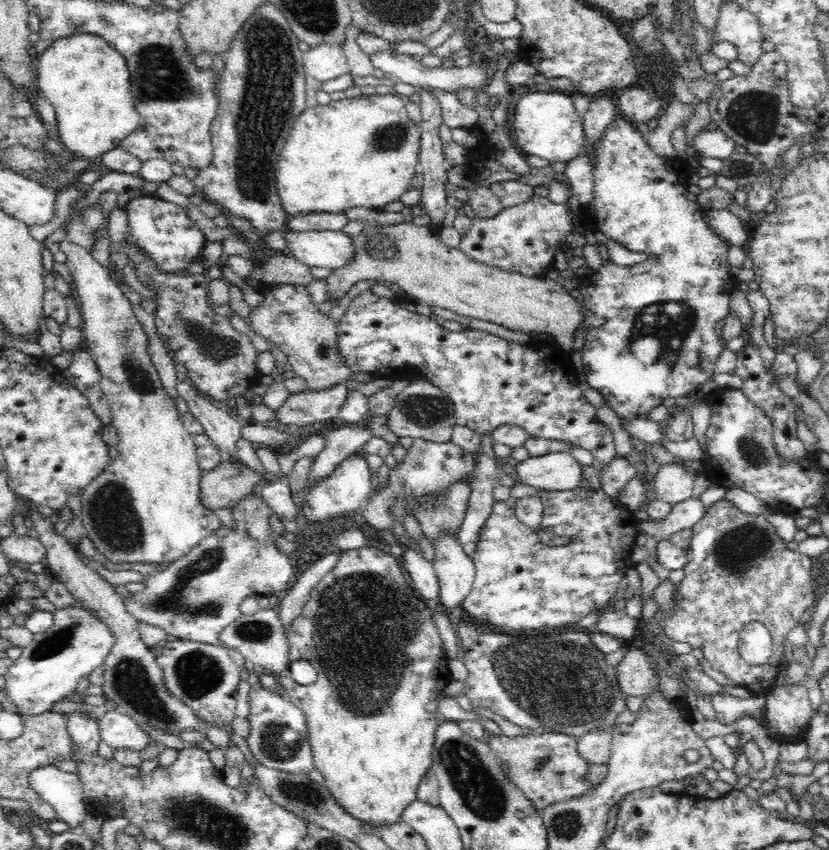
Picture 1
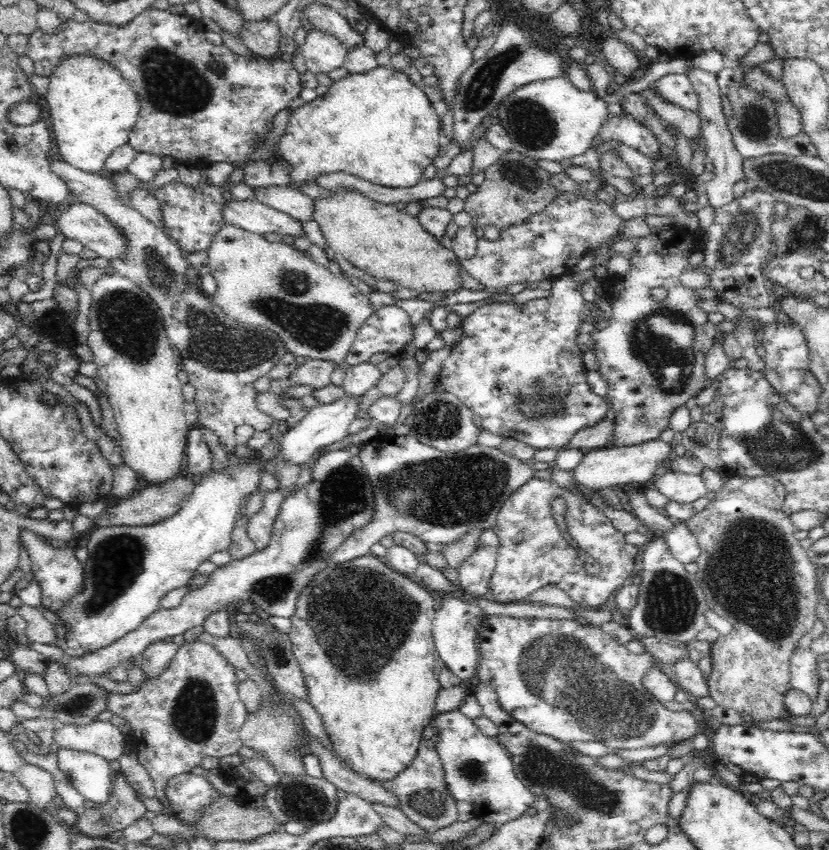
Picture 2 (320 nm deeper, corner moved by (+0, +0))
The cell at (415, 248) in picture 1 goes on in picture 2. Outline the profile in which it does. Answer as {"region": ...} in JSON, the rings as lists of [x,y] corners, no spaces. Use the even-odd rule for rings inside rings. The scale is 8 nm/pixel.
{"region":[[[340,189],[314,200],[313,219],[335,254],[340,254],[378,281],[395,281],[399,288],[413,289],[420,294],[449,296],[462,289],[459,275],[462,262],[458,256],[438,243],[416,217],[405,209],[399,210],[396,204],[385,205],[372,201],[358,190]]]}

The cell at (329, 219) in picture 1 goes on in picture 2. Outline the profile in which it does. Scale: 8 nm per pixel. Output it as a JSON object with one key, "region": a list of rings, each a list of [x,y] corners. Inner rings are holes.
{"region":[[[290,185],[253,189],[254,198],[300,222],[312,221],[314,199]]]}

